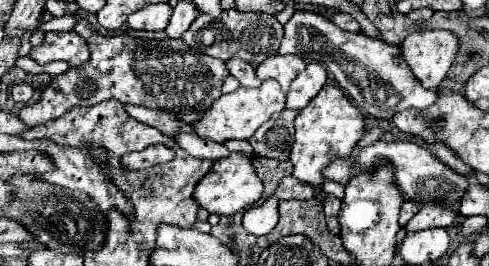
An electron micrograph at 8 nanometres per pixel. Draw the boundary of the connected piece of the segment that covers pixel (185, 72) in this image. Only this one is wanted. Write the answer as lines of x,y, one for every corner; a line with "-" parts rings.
79,19
75,33
89,43
89,61
71,67
65,75
51,77
49,85
41,91
41,99
19,111
19,117
27,125
47,123
73,107
93,107
109,99
117,99
125,105
133,103
161,109
171,115
197,113
205,111
221,95
221,87
229,77
221,59
193,53
181,39
131,39
127,35
101,37
85,19

